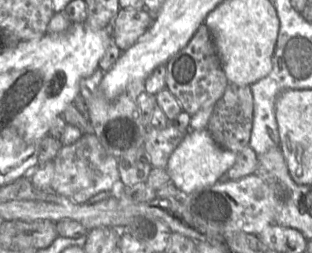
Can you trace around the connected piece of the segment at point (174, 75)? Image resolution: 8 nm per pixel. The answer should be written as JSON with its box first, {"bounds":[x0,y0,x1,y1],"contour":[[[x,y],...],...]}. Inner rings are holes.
{"bounds":[165,24,229,116],"contour":[[[205,24],[197,29],[189,43],[170,58],[165,66],[165,88],[176,97],[182,110],[191,116],[202,108],[214,106],[222,98],[229,85],[213,38]]]}

